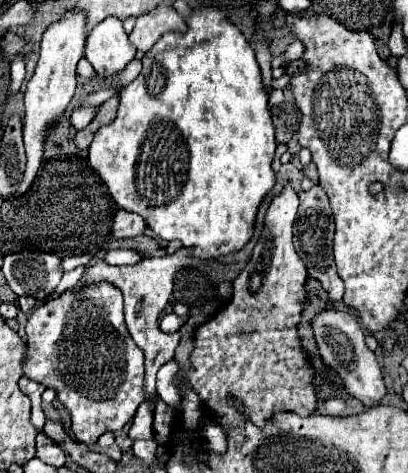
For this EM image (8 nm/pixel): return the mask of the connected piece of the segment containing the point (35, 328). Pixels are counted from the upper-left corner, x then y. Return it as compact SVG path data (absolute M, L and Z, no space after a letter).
M87 282L65 290L61 296L51 298L37 306L25 326L29 358L25 362L25 376L57 390L57 398L71 414L71 430L75 440L93 448L97 438L105 432L123 430L123 426L135 416L139 404L145 398L143 392L143 352L133 342L125 318L123 296L111 282Z

